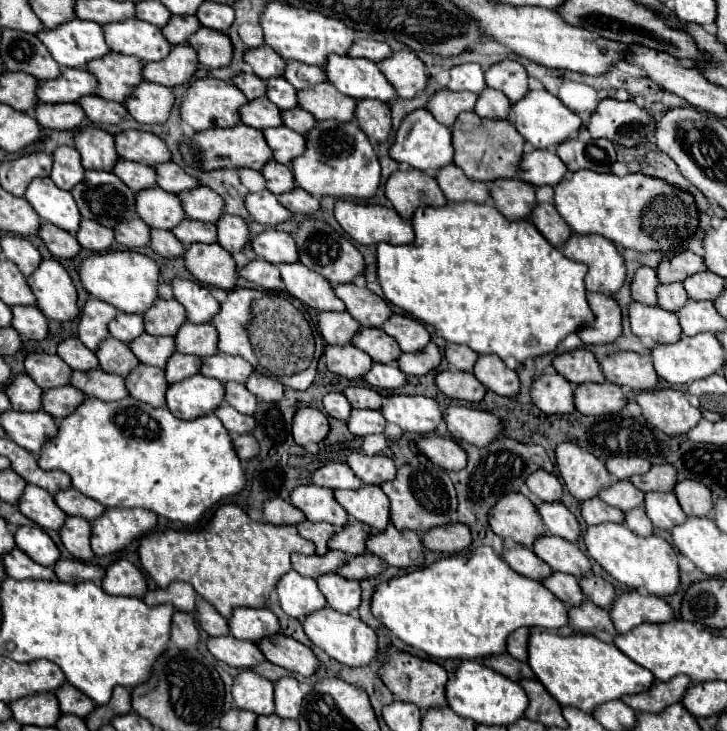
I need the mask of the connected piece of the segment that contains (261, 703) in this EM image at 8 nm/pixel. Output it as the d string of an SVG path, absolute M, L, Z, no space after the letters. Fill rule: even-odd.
M242 671L236 677L232 695L240 709L254 711L256 715L274 715L272 683L254 671Z

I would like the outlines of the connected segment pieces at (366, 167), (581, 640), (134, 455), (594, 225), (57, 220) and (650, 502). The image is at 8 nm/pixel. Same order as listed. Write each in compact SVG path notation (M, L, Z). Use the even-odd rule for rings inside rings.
M318 121L306 135L306 153L292 161L292 171L298 187L314 197L340 197L340 199L370 199L380 185L380 163L364 131L352 123Z
M532 627L532 635L528 639L528 665L562 707L576 707L584 713L592 713L596 707L608 701L644 693L656 679L650 669L636 665L632 659L620 653L616 645L604 643L592 635L560 637L540 627Z
M132 397L112 403L86 399L72 415L60 421L58 429L58 435L44 445L38 457L40 467L46 471L60 469L68 473L72 477L72 485L80 493L96 499L104 507L142 507L170 521L198 525L210 507L220 503L224 497L238 495L246 487L246 473L236 457L232 437L214 413L182 421L166 407L154 409L152 405L140 403Z
M580 169L562 179L560 185L554 187L554 193L558 213L576 233L602 235L622 249L636 249L640 253L658 251L664 257L670 257L672 253L682 251L698 229L698 209L692 193L688 205L684 201L688 191L644 173L628 173L618 177L614 173Z
M48 177L34 179L24 197L42 221L48 221L68 233L76 233L80 229L82 217L72 193L58 189Z
M648 493L644 509L654 527L664 531L670 531L674 525L680 525L688 519L686 513L682 513L674 493Z

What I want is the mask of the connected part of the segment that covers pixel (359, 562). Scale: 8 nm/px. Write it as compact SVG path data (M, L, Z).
M366 553L366 555L360 555L360 557L348 559L348 563L338 569L338 575L352 579L352 581L362 581L362 579L378 577L382 571L384 571L382 561L376 555Z

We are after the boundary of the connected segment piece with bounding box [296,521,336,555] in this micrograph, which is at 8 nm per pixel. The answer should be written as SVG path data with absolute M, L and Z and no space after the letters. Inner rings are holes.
M304 521L300 525L296 525L298 533L316 543L316 555L324 555L328 551L328 541L332 539L332 533L336 533L336 527L330 523L312 523L312 521Z

